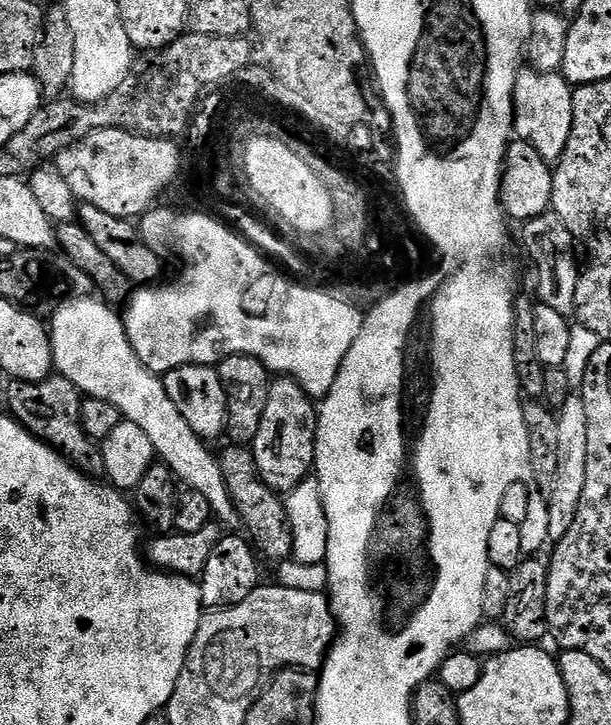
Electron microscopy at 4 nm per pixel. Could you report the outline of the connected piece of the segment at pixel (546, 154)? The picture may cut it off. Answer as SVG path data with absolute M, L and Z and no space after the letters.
M528 66L516 76L512 95L512 118L514 132L519 139L526 141L547 164L555 165L570 142L572 129L572 94L574 88L560 72L537 72Z

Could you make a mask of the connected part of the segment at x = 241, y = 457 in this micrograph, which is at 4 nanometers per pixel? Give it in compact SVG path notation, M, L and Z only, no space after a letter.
M228 446L224 456L219 457L220 468L228 483L230 494L234 498L237 510L240 511L243 527L250 537L255 549L268 560L281 562L289 559L294 546L292 527L288 525L288 512L284 508L284 500L272 491L258 474L258 466L254 462L251 451L244 446Z

